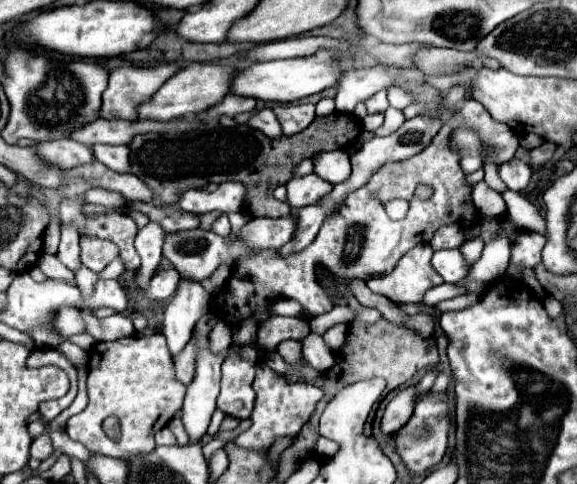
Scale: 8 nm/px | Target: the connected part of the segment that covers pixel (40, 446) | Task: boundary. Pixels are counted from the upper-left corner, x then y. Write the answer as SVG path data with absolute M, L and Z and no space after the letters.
M45 431L41 437L37 437L31 445L31 457L39 459L39 461L45 461L47 457L51 457L53 453L53 445L51 445L51 439L49 439L49 433Z

